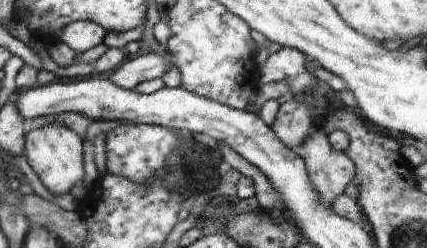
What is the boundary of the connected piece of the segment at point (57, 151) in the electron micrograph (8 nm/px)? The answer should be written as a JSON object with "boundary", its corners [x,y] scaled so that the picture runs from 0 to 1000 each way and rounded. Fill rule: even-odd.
{"boundary":[[[117,492],[91,520],[59,536],[56,621],[75,685],[94,722],[98,746],[138,794],[164,778],[169,750],[183,746],[197,722],[197,585],[185,540],[162,512]]]}

